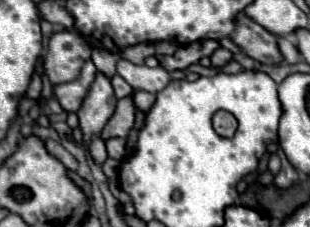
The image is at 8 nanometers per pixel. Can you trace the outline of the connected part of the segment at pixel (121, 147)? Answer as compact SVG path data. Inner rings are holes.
M109 138L109 140L105 140L105 146L107 146L109 158L115 158L115 160L123 158L123 154L125 154L125 140L123 138Z

